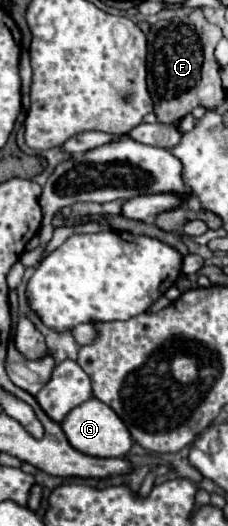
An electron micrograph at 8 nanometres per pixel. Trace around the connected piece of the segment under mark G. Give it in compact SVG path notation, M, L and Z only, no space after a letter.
M91 398L87 402L83 402L81 406L73 408L67 414L61 428L67 434L67 440L71 442L71 446L89 456L123 458L133 446L133 438L131 438L127 426L123 424L123 420L115 414L115 410L111 410L111 406L107 406L105 402L99 402L97 398Z

